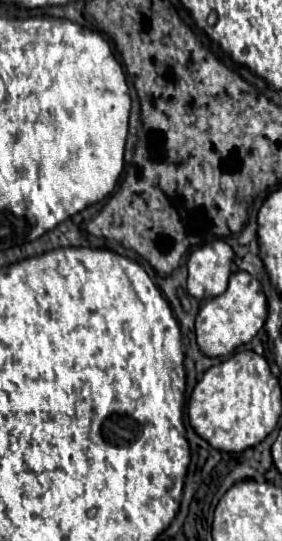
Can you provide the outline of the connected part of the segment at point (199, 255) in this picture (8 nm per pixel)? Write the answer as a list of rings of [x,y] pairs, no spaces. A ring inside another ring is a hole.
[[[223,239],[198,247],[188,259],[188,293],[200,301],[226,291],[232,259],[234,253]]]

